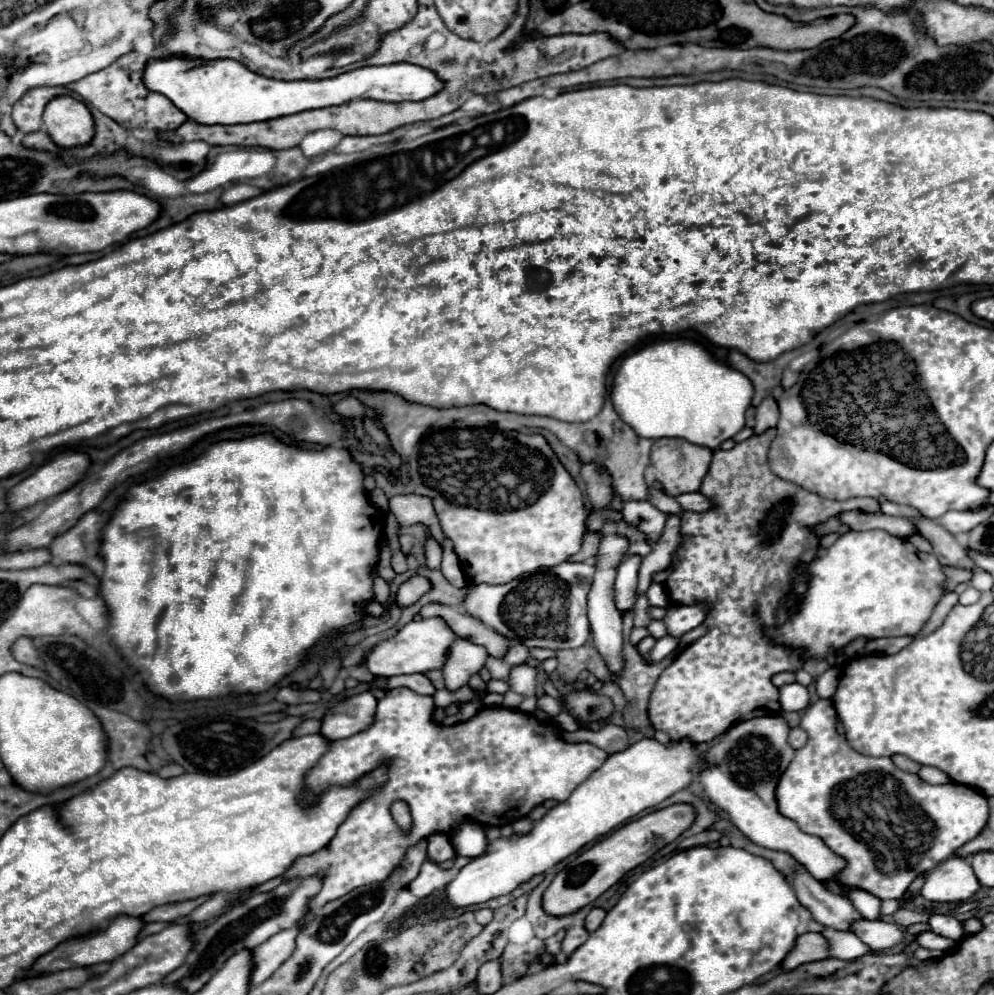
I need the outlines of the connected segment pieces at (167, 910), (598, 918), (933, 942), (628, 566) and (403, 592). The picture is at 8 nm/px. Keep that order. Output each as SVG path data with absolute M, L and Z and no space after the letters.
M205 897L205 899L195 899L193 903L169 903L169 905L165 905L165 907L155 907L153 911L149 911L149 913L145 913L143 917L141 917L141 921L143 923L153 923L153 921L167 921L167 923L171 923L171 921L177 921L177 919L181 919L181 917L187 917L195 907L199 907L203 901L207 901L209 897Z
M591 909L589 915L585 917L583 927L585 927L589 933L593 933L593 931L603 923L603 919L605 919L605 911L603 911L603 909Z
M925 931L921 935L917 935L917 943L925 949L939 949L939 951L953 951L957 947L957 943L953 939L947 939L947 937L941 937L941 935L935 935L933 931Z
M629 557L617 567L617 577L615 577L615 587L613 587L613 597L615 597L615 607L621 615L633 609L637 601L637 571L641 565L641 557Z
M413 575L411 579L407 579L407 581L397 589L397 593L395 593L395 603L397 603L401 609L405 609L405 607L417 603L417 599L419 599L423 593L427 593L429 587L431 587L431 585L429 585L429 581L427 581L425 577Z

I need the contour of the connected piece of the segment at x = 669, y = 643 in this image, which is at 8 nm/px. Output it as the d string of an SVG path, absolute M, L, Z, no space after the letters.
M668 635L657 640L653 651L651 651L651 661L653 661L653 663L655 663L655 661L661 661L667 653L671 653L671 651L677 649L677 645L679 645L679 637L671 637Z

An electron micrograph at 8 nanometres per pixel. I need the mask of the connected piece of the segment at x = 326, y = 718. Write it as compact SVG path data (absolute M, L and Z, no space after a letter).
M369 691L343 699L341 703L329 707L323 715L319 735L327 741L337 741L363 731L369 723L373 723L375 705L377 699Z

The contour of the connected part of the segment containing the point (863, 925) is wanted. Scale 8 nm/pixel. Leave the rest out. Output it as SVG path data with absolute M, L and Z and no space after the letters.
M859 919L853 925L853 933L871 949L871 951L885 951L903 943L903 933L895 923L885 923L881 919L869 921Z

